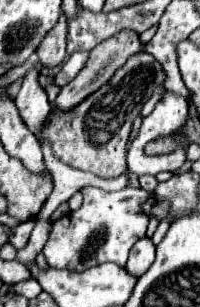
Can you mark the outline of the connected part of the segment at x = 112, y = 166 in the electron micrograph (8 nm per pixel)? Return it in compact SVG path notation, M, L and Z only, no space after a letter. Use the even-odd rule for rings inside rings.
M138 52L138 54L130 56L128 62L110 78L110 86L108 84L102 86L92 96L88 96L88 100L84 104L76 106L68 114L54 114L54 118L44 126L44 136L50 140L50 146L56 154L56 158L72 168L92 172L102 178L116 178L122 172L126 172L126 142L130 138L132 122L134 122L134 118L140 116L142 104L158 88L162 88L162 84L164 84L164 72L154 56L150 56L148 52Z

